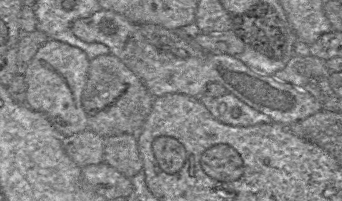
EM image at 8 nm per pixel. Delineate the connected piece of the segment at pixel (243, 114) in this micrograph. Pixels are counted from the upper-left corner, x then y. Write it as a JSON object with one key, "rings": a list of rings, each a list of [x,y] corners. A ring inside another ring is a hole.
{"rings":[[[231,93],[221,97],[201,95],[198,99],[215,119],[227,125],[248,127],[273,122],[269,116],[248,106]]]}

